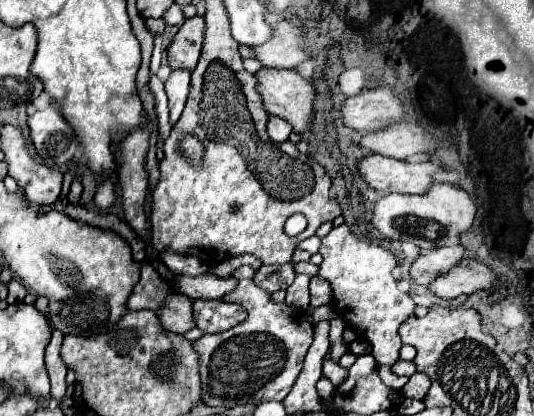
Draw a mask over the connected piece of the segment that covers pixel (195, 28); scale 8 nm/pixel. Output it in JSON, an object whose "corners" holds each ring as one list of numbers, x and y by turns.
{"corners":[[194,16,186,20,178,34,174,36,170,48,168,48,168,64,170,68,184,68,184,70,194,70,200,58,202,50,202,40,204,40,204,20,200,16]]}

